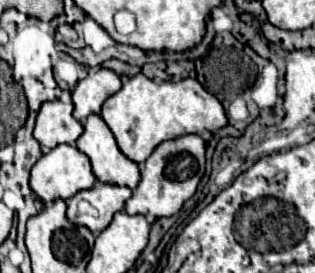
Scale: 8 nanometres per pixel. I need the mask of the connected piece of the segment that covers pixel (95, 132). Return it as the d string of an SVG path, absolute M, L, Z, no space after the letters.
M91 115L85 119L83 129L83 135L77 139L77 149L89 157L95 177L101 183L135 189L141 177L139 165L119 151L107 123L99 115Z

